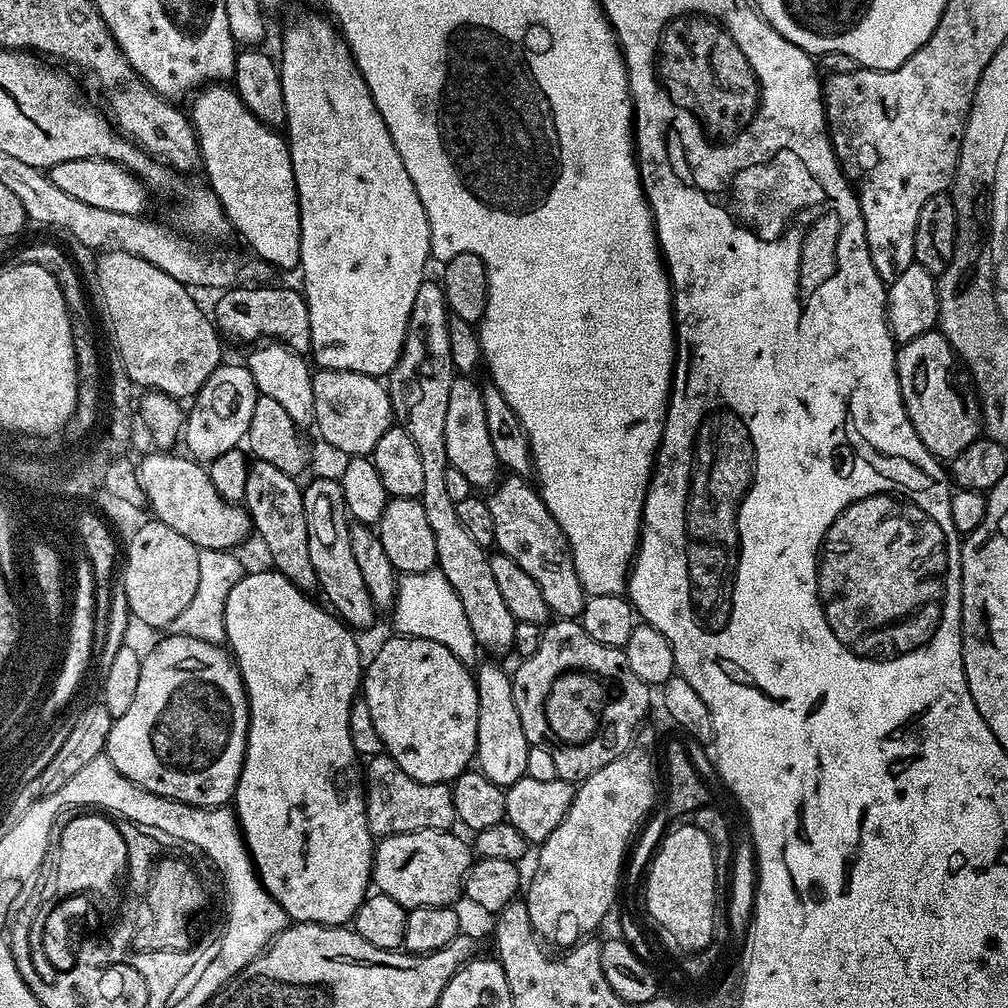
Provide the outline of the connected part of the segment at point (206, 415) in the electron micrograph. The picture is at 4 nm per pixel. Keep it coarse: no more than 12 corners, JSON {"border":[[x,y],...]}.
{"border":[[221,363],[193,397],[182,444],[209,464],[248,435],[258,396]]}

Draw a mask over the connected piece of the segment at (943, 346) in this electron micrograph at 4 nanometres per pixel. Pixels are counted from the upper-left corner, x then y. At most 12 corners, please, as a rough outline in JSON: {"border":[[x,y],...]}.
{"border":[[944,333],[896,349],[906,414],[951,462],[982,436],[974,381]]}

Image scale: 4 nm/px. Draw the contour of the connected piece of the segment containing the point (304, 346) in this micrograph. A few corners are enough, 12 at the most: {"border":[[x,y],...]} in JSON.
{"border":[[241,286],[219,293],[214,323],[247,346],[307,353],[303,291]]}

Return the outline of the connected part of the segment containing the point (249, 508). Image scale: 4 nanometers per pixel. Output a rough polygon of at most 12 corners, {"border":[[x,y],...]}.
{"border":[[253,459],[242,504],[271,567],[317,587],[297,477]]}

